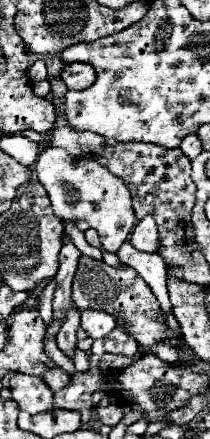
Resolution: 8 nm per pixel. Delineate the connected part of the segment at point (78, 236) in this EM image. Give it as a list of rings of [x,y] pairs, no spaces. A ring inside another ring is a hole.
[[[65,224],[65,234],[67,234],[67,238],[81,250],[81,254],[87,254],[87,256],[91,256],[91,258],[95,258],[95,260],[101,260],[101,250],[99,248],[93,248],[91,244],[87,244],[87,240],[85,240],[85,234],[75,226],[75,224]]]

